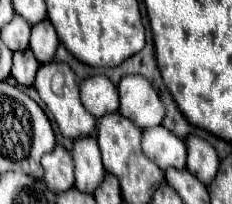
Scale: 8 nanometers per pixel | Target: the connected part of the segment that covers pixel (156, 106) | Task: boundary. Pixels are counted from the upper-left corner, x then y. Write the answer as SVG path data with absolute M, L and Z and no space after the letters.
M125 76L121 80L119 98L121 98L121 116L137 124L139 128L151 128L161 124L165 108L159 100L159 94L153 90L145 76Z

